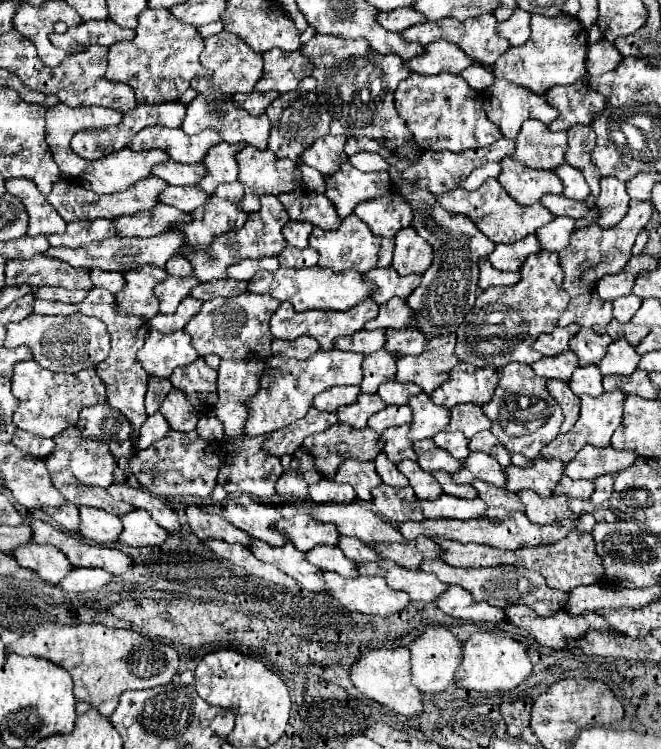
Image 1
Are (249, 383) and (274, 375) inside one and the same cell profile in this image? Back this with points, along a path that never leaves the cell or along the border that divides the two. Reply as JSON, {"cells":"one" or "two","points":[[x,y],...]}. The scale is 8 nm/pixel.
{"cells":"two","points":[[246,436],[245,424],[249,415],[246,403],[251,399],[251,396],[254,396],[260,390],[260,381],[265,371],[265,362]]}

